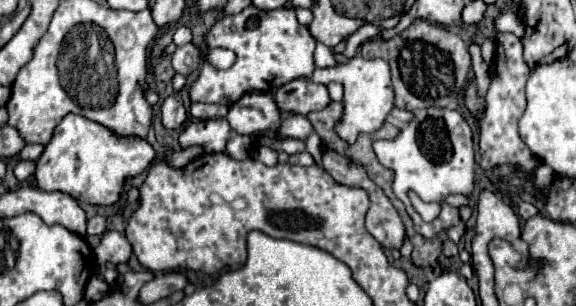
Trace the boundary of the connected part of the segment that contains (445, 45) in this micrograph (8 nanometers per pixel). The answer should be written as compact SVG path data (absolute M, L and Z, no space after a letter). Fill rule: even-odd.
M413 20L413 24L397 38L383 40L381 36L371 38L361 44L361 54L365 58L385 58L391 66L391 82L395 90L395 106L407 112L419 108L429 108L433 104L445 108L455 106L459 94L467 84L467 74L471 68L471 54L467 44L455 34L429 20ZM407 46L407 58L399 58Z

